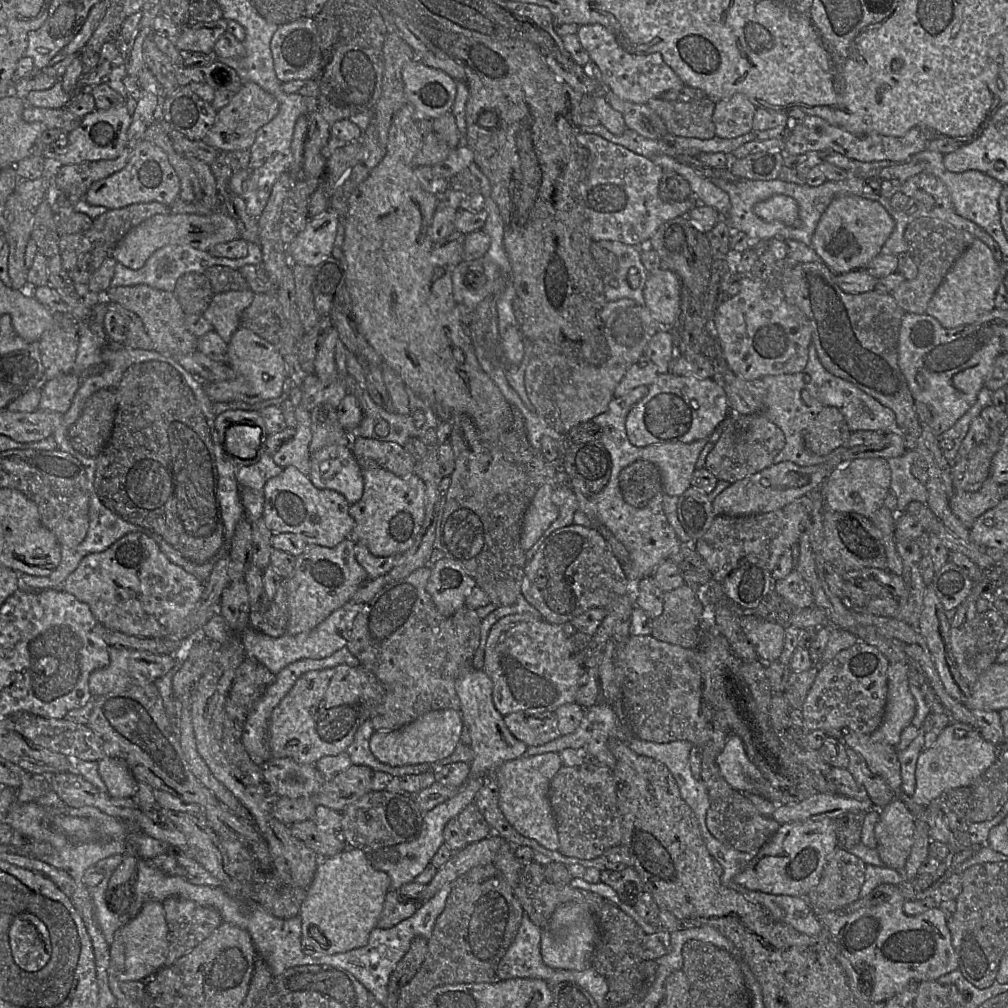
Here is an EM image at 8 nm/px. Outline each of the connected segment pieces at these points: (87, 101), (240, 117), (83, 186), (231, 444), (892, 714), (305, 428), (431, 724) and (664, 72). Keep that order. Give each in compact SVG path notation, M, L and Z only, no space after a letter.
M89 90L71 95L69 102L58 109L39 108L26 104L22 118L28 123L40 123L44 129L59 129L69 133L79 126L82 119L96 110Z
M253 82L243 83L231 101L217 111L215 122L203 141L220 152L249 150L253 145L257 131L272 120L279 110L274 96Z
M129 145L115 159L52 167L52 182L59 193L74 206L84 199L92 183L121 170L127 164L131 153L132 145Z
M235 425L225 434L224 449L229 456L252 459L258 451L260 437L261 429L258 426Z
M908 662L890 663L887 669L887 698L883 719L876 730L870 733L874 741L896 746L902 730L911 724L916 712L916 703L909 690Z
M298 406L295 415L297 421L295 436L272 457L281 468L293 466L304 475L309 476L311 470L310 443L312 441L311 412Z
M433 710L399 729L375 731L370 738L370 750L379 761L391 766L438 762L454 751L462 728L463 719L459 710Z
M603 25L579 26L576 33L582 48L599 69L603 82L620 99L637 104L647 104L650 99L671 89L685 85L676 73L664 62L660 53L634 54L623 50L613 34Z

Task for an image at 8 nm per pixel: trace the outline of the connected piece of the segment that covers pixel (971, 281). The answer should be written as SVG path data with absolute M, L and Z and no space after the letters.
M975 238L944 277L929 301L925 314L937 319L945 328L955 328L973 323L991 312L995 308L999 286L999 266L1000 263L994 258L990 248Z

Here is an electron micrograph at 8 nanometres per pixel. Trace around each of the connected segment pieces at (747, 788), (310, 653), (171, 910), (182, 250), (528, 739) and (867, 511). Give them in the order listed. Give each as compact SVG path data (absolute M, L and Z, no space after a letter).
M730 734L727 737L716 763L726 782L743 794L755 792L754 784L762 779L759 770L748 759L743 741L737 735Z
M348 602L331 613L313 630L296 635L285 633L281 637L270 637L251 627L237 634L244 646L245 659L255 659L267 667L273 674L279 673L289 664L301 659L323 659L338 650L347 647L356 616L363 610L365 604Z
M170 897L162 902L168 926L165 965L170 965L208 937L222 922L217 910L192 900Z
M166 245L156 250L139 269L132 270L117 262L114 266L110 287L145 284L155 289L173 292L177 279L185 273L204 273L207 268L216 266L216 263L240 265L245 263L245 259L247 255L243 258L230 259L211 256L207 251L201 251L189 245Z
M515 712L505 715L504 722L512 735L527 746L544 745L560 736L554 712Z
M860 458L837 465L821 485L825 507L837 512L854 512L868 519L882 506L890 491L891 469L886 459Z

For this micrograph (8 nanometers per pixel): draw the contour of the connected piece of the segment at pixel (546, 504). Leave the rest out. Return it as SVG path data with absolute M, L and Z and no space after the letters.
M551 484L539 486L524 515L520 544L525 552L558 517L559 510L552 501L554 487Z

